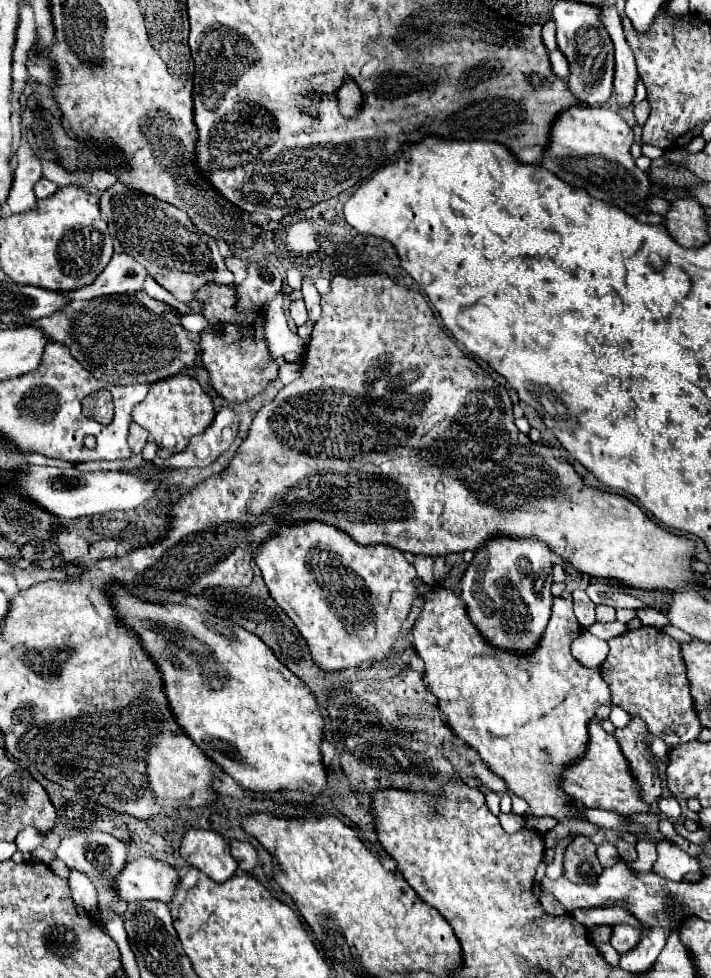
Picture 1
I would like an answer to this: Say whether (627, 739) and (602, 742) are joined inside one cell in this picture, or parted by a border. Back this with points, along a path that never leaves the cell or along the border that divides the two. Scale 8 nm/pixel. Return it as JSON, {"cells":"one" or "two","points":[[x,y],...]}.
{"cells":"two","points":[[613,734],[624,757],[628,760],[629,770],[632,770],[633,778],[636,778],[637,784],[641,787],[641,798],[650,804]]}

